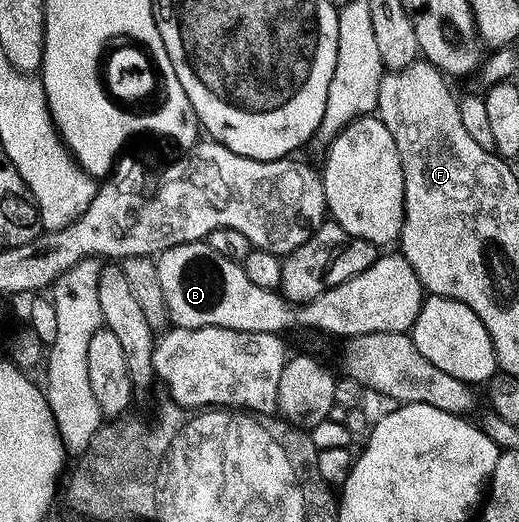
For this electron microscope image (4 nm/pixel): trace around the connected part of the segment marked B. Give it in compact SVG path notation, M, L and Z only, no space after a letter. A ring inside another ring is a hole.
M205 243L180 244L159 254L156 259L160 289L164 289L164 301L168 305L170 322L175 327L223 327L237 331L273 331L283 333L293 325L294 319L302 327L319 327L330 335L363 335L364 333L403 333L413 328L416 317L422 308L424 288L420 277L401 253L394 255L379 254L378 260L364 273L352 277L335 287L327 286L326 292L307 303L295 304L287 301L278 291L260 289L260 285L252 285L248 281L248 273L244 273L241 263L232 261L228 257L220 257L216 249Z

